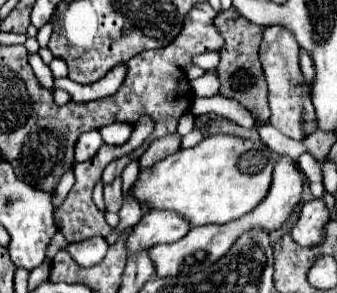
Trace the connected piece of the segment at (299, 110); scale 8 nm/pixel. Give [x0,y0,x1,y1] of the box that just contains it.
[260,25,318,141]

